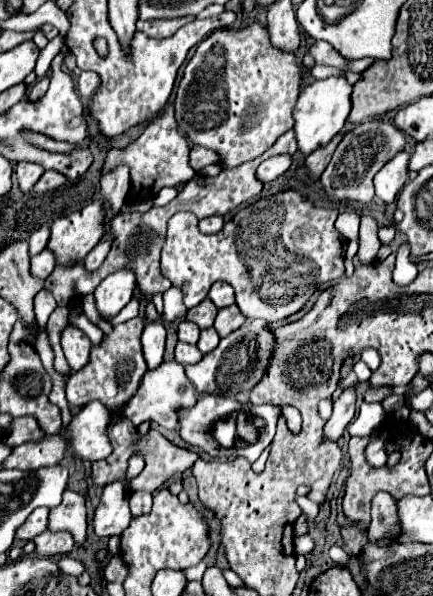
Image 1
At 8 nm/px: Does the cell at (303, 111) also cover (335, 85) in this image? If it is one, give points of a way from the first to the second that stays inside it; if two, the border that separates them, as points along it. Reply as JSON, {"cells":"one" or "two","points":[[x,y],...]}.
{"cells":"one","points":[[304,107]]}

